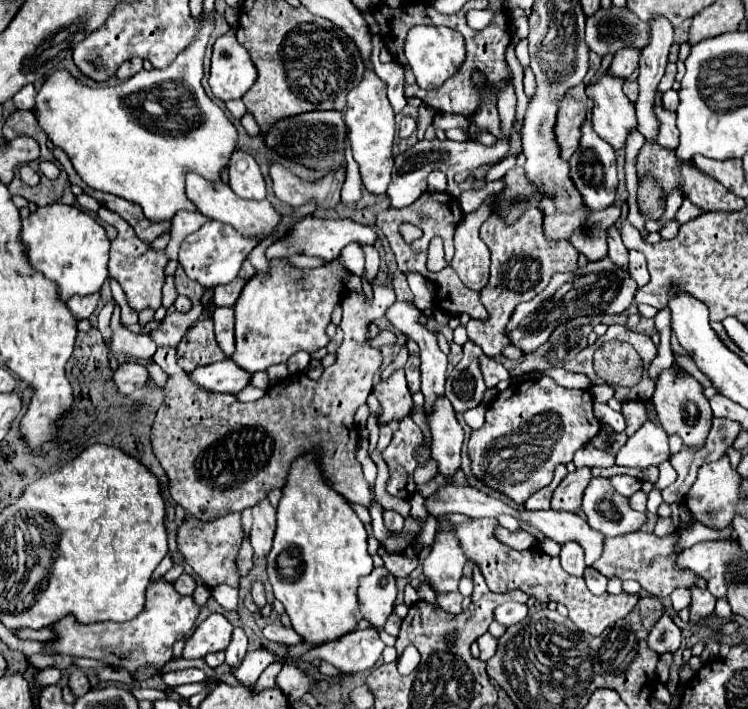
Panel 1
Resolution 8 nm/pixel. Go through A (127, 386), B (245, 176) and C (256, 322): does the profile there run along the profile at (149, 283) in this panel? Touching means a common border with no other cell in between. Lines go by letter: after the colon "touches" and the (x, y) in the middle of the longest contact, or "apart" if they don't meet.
A: apart
B: apart
C: apart

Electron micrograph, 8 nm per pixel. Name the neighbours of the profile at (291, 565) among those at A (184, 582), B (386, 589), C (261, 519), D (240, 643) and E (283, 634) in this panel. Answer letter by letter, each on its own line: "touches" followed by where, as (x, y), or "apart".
A: apart
B: touches (357, 592)
C: touches (274, 533)
D: apart
E: touches (297, 633)

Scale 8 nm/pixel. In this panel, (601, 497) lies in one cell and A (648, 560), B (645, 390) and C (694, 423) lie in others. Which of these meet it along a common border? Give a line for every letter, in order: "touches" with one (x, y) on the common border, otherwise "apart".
A: touches (622, 534)
B: apart
C: apart

